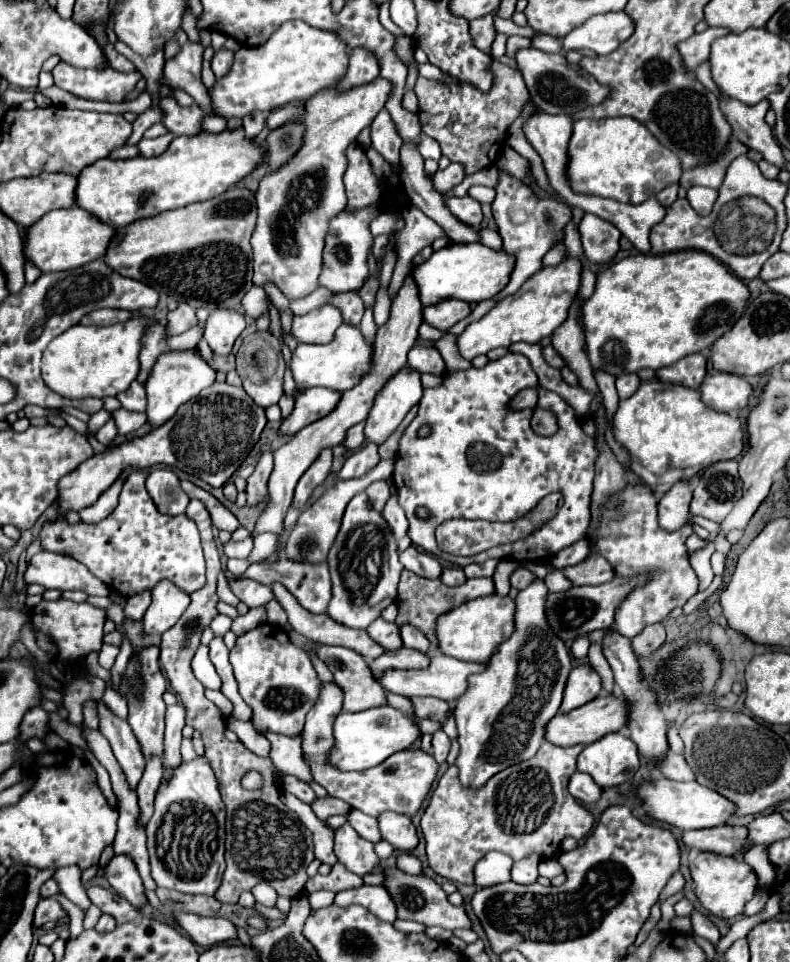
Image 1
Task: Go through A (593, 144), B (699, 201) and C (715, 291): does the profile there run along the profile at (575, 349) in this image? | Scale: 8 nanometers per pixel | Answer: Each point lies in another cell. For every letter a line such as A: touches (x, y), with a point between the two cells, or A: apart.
A: apart
B: apart
C: touches (589, 360)

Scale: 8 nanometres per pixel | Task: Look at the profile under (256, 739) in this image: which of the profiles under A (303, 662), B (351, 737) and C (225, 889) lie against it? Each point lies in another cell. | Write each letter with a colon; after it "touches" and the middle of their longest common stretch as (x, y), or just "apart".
A: touches (256, 729)
B: apart
C: touches (252, 751)

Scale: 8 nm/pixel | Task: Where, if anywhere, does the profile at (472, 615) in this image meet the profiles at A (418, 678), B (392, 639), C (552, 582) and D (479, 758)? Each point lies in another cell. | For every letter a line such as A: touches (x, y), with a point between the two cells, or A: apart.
A: touches (459, 659)
B: apart
C: apart
D: touches (509, 635)

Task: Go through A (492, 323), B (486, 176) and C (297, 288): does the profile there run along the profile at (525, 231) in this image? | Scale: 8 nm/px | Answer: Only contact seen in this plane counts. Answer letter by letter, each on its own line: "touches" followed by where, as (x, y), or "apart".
A: touches (521, 285)
B: touches (497, 178)
C: apart

